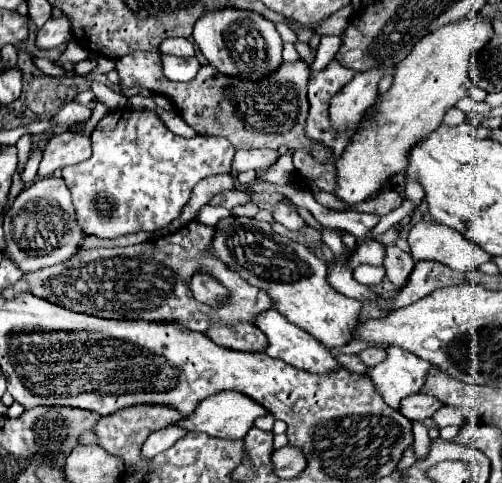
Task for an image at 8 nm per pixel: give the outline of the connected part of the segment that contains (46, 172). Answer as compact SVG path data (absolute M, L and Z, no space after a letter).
M66 131L48 141L42 161L38 167L38 177L50 177L56 169L64 169L68 165L76 165L86 161L92 155L90 137Z

